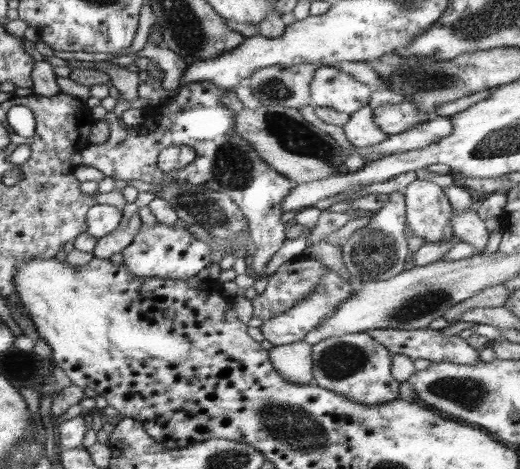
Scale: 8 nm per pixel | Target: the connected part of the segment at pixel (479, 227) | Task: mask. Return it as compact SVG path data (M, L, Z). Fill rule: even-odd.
M476 206L467 208L465 211L453 209L451 226L453 226L454 236L460 238L461 242L473 244L478 249L478 253L484 252L489 234L484 220L477 213Z

